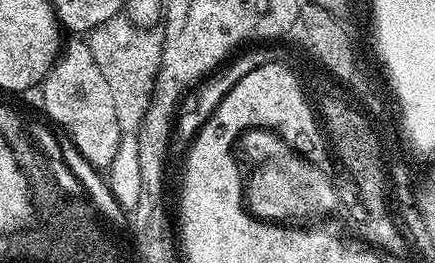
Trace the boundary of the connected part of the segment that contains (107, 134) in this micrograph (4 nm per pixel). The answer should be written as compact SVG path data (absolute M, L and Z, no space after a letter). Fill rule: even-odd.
M70 40L65 42L64 52L42 81L40 86L42 105L46 108L47 115L55 121L53 124L62 133L63 131L70 133L79 155L92 168L106 171L116 156L117 147L120 146L124 132L118 125L115 125L117 119L114 118L114 103L110 101L107 83L99 76L98 70L91 62L91 55L85 40Z

